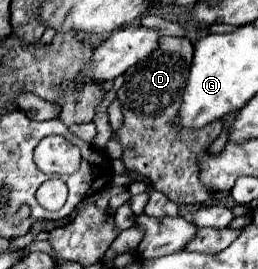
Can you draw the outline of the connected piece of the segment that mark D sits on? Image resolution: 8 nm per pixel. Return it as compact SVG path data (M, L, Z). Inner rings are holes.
M162 37L158 41L158 49L124 73L124 85L116 91L124 115L124 121L116 131L116 139L124 151L122 163L126 171L124 175L114 175L114 185L128 187L134 181L130 175L134 171L140 177L150 179L154 189L164 193L170 201L202 203L214 199L214 191L210 187L202 187L202 181L198 179L196 161L198 155L202 155L202 151L222 133L222 121L214 121L202 129L178 129L172 125L182 103L192 53L194 47L190 39Z

